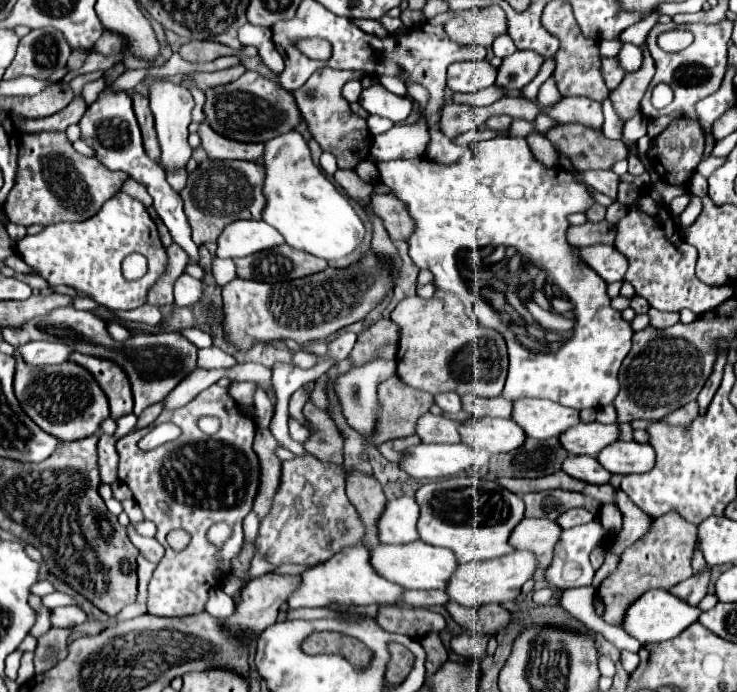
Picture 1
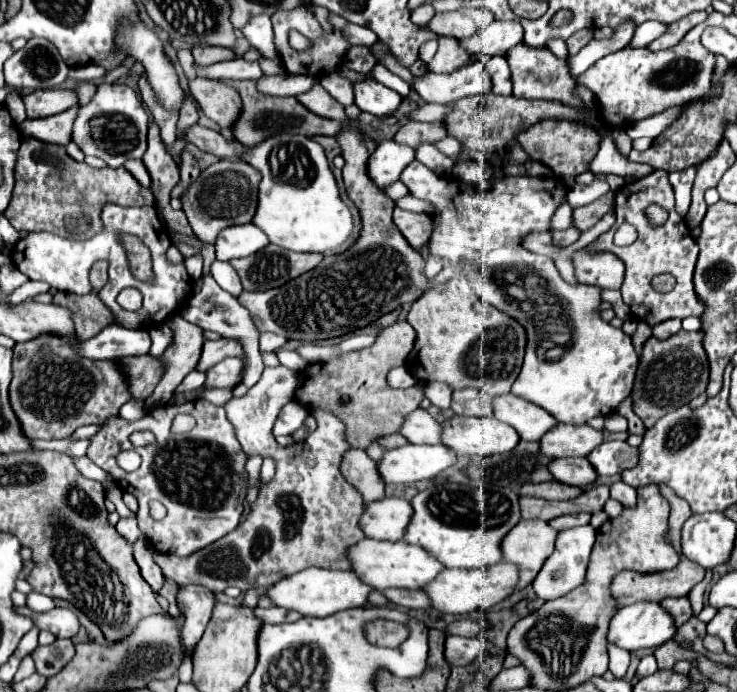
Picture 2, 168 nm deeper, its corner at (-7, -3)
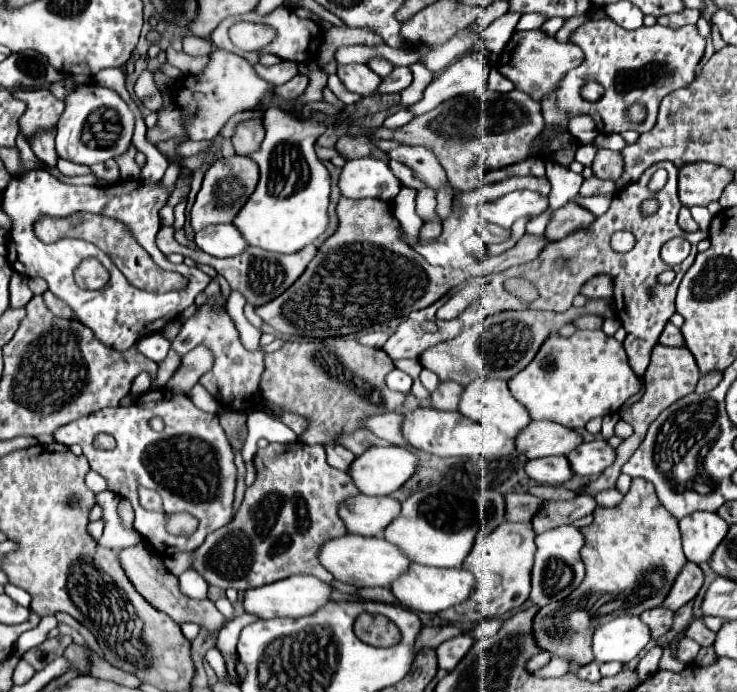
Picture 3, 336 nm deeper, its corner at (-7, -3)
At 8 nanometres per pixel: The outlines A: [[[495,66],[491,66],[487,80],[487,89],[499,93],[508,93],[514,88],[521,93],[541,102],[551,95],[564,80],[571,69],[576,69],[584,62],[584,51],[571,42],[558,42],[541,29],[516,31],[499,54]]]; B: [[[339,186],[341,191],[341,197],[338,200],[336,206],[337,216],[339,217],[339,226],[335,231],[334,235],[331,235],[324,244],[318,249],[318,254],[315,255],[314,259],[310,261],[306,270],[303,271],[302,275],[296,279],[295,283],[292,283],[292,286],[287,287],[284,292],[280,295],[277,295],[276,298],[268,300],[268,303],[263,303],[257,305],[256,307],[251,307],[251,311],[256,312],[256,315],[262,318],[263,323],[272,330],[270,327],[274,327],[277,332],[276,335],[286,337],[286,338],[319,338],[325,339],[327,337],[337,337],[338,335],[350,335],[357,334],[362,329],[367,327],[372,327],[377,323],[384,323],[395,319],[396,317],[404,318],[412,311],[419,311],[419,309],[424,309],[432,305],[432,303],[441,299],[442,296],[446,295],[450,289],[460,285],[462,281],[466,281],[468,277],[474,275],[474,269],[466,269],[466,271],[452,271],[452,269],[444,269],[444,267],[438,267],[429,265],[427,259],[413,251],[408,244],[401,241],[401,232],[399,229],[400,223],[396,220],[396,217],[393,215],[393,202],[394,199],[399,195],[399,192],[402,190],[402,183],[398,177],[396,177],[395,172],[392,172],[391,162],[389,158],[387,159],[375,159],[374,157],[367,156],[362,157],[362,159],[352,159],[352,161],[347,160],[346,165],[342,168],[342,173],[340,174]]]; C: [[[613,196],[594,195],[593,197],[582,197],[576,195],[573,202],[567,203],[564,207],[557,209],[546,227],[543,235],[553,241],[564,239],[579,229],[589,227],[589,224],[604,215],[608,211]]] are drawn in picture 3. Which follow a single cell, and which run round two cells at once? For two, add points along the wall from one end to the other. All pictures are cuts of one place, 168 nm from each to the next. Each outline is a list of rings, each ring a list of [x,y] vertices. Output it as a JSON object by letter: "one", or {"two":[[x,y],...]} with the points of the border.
{"A":{"two":[[496,64],[497,68],[514,87]]},"B":{"two":[[341,196],[350,198],[379,198],[391,205]]},"C":{"two":[[573,202],[577,201],[596,217]]}}

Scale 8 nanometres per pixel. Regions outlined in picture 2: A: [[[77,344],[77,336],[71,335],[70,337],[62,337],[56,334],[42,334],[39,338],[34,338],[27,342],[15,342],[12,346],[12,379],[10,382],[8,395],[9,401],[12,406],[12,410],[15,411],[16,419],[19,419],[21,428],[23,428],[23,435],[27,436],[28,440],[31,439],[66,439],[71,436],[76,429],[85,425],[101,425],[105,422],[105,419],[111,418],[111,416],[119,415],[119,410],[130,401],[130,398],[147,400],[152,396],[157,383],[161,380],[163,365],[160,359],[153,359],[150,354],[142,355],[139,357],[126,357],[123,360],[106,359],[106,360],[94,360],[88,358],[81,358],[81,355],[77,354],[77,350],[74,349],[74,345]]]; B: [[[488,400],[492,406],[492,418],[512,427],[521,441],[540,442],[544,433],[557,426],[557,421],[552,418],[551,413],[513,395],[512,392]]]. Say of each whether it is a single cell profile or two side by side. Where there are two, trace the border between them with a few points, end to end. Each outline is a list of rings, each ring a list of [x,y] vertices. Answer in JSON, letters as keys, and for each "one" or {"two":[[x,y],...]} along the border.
{"A":{"two":[[120,360],[120,367],[124,371],[132,397]]},"B":"one"}

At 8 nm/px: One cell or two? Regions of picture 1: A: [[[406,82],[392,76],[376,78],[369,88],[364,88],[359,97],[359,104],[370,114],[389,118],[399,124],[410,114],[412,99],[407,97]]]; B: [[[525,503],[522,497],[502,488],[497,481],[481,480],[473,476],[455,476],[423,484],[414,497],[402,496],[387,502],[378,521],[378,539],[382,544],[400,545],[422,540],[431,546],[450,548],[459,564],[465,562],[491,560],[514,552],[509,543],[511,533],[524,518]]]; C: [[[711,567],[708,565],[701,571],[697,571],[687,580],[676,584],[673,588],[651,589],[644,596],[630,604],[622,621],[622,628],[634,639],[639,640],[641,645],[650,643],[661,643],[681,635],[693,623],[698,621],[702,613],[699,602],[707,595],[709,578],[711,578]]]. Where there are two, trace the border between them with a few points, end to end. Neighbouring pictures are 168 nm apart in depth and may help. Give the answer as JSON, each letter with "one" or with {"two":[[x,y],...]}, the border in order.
{"A":{"two":[[375,81],[392,93],[406,97]]},"B":{"two":[[414,497],[419,508],[416,529],[417,535],[420,538]]},"C":{"two":[[669,590],[691,604],[697,605]]}}

